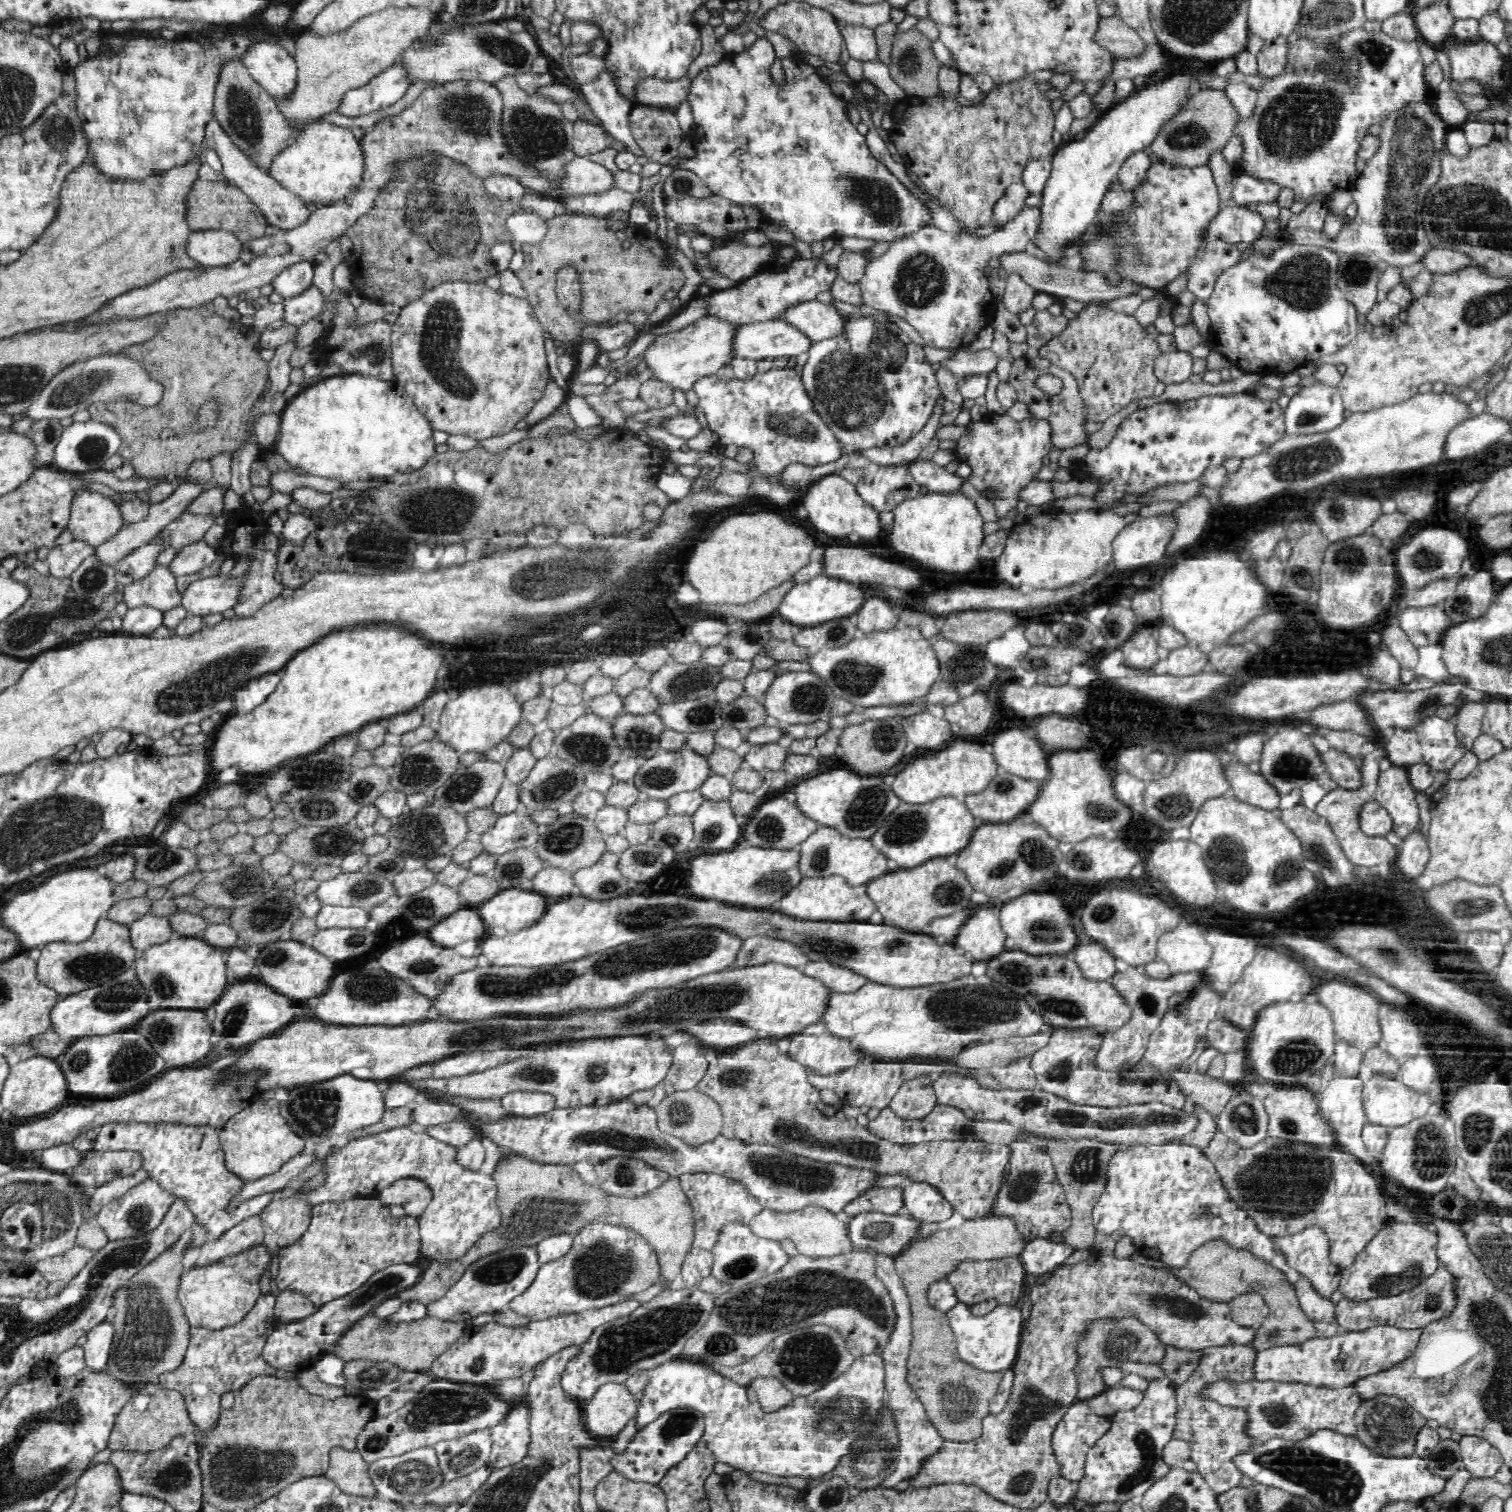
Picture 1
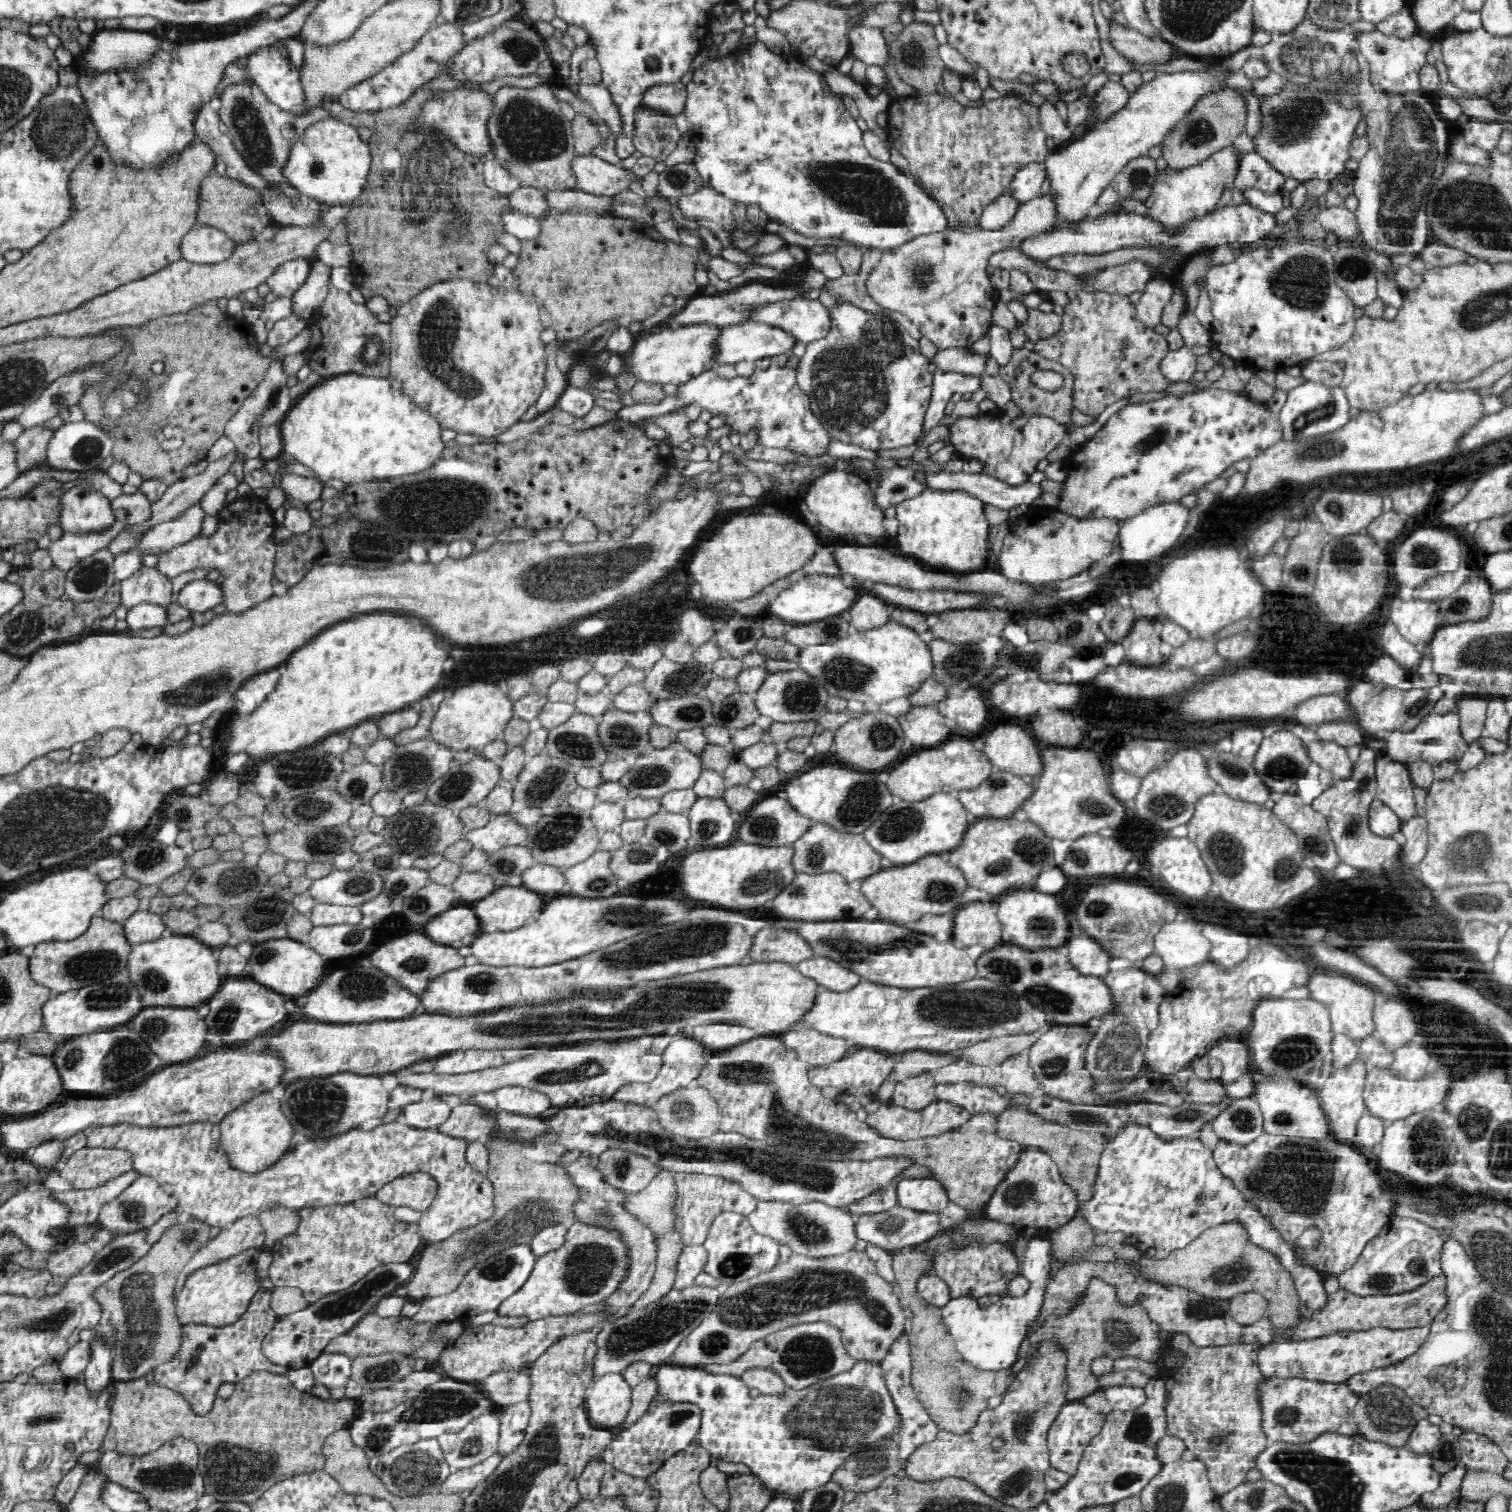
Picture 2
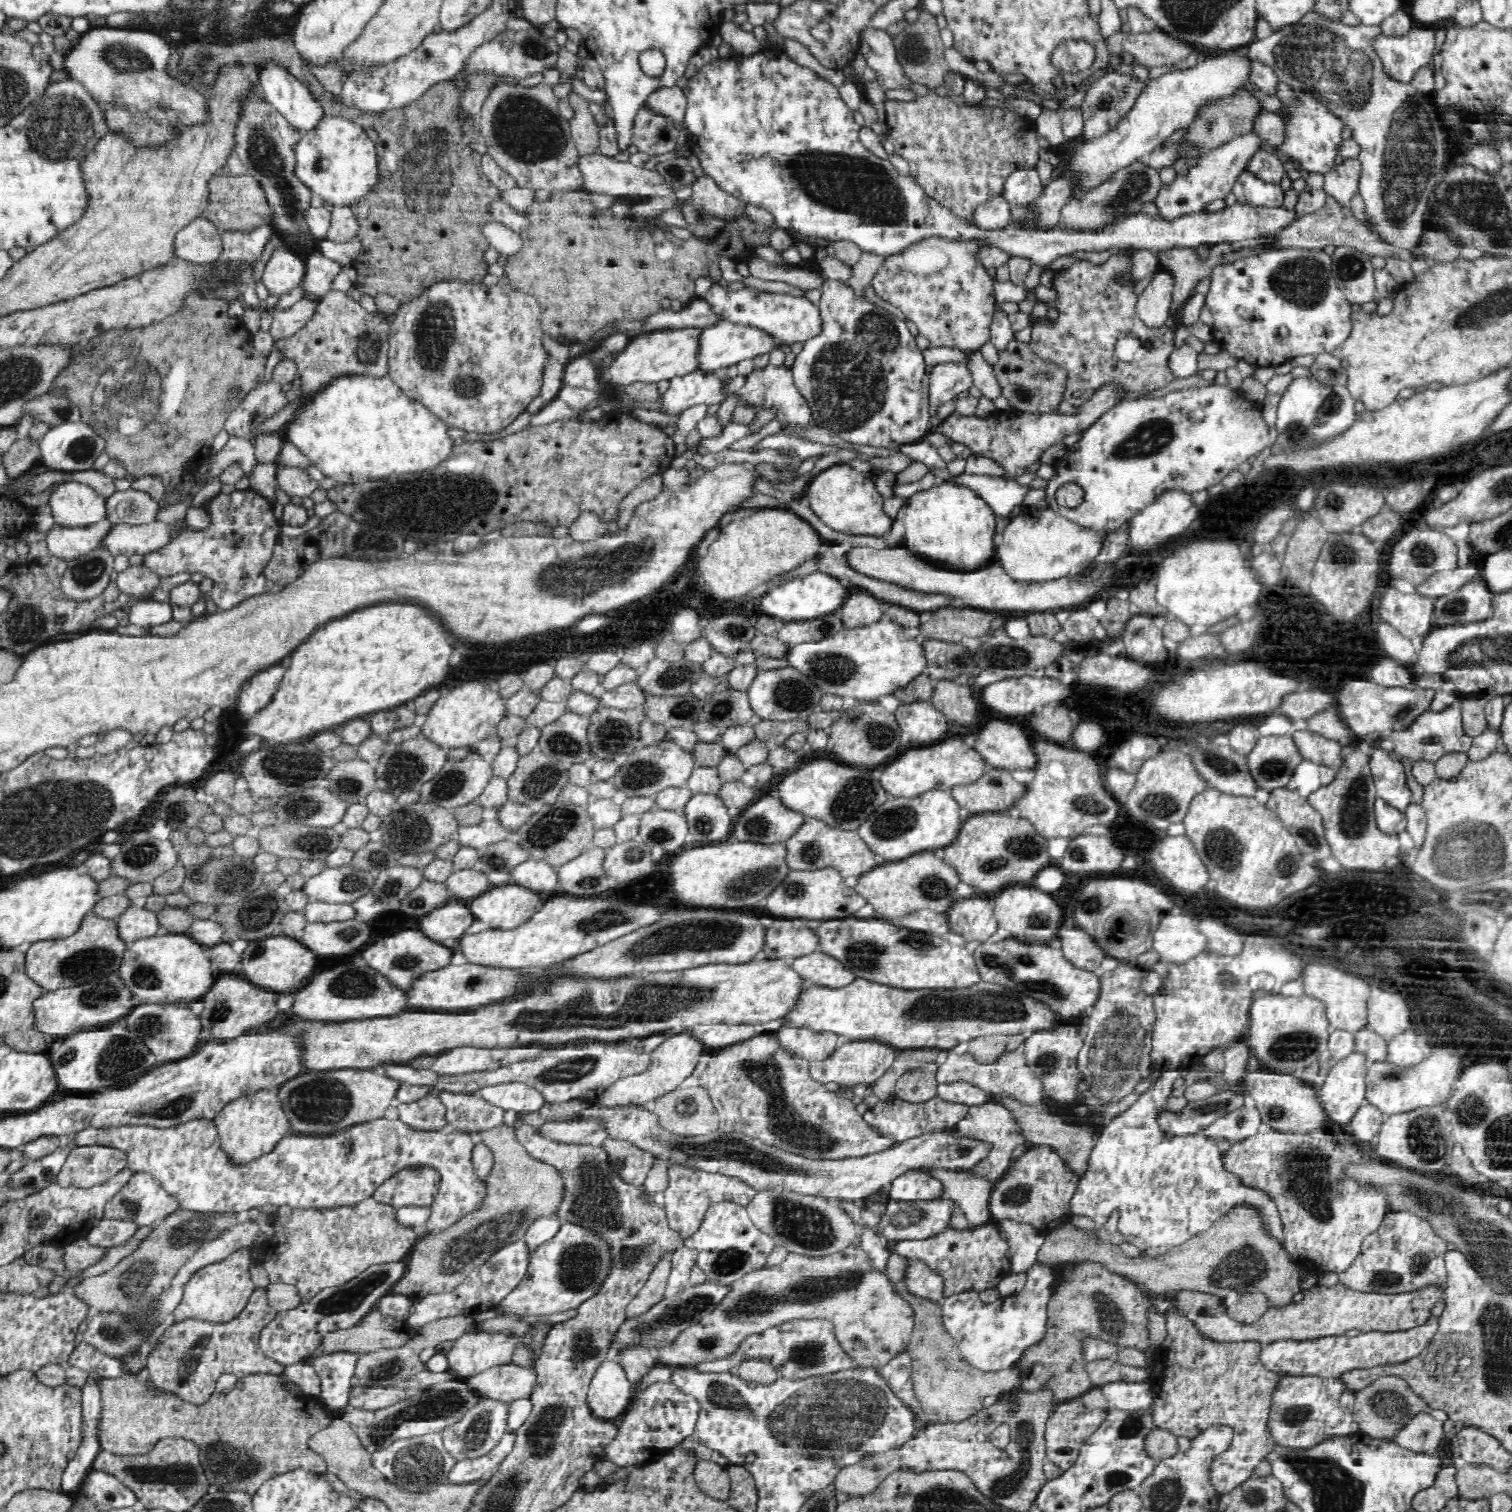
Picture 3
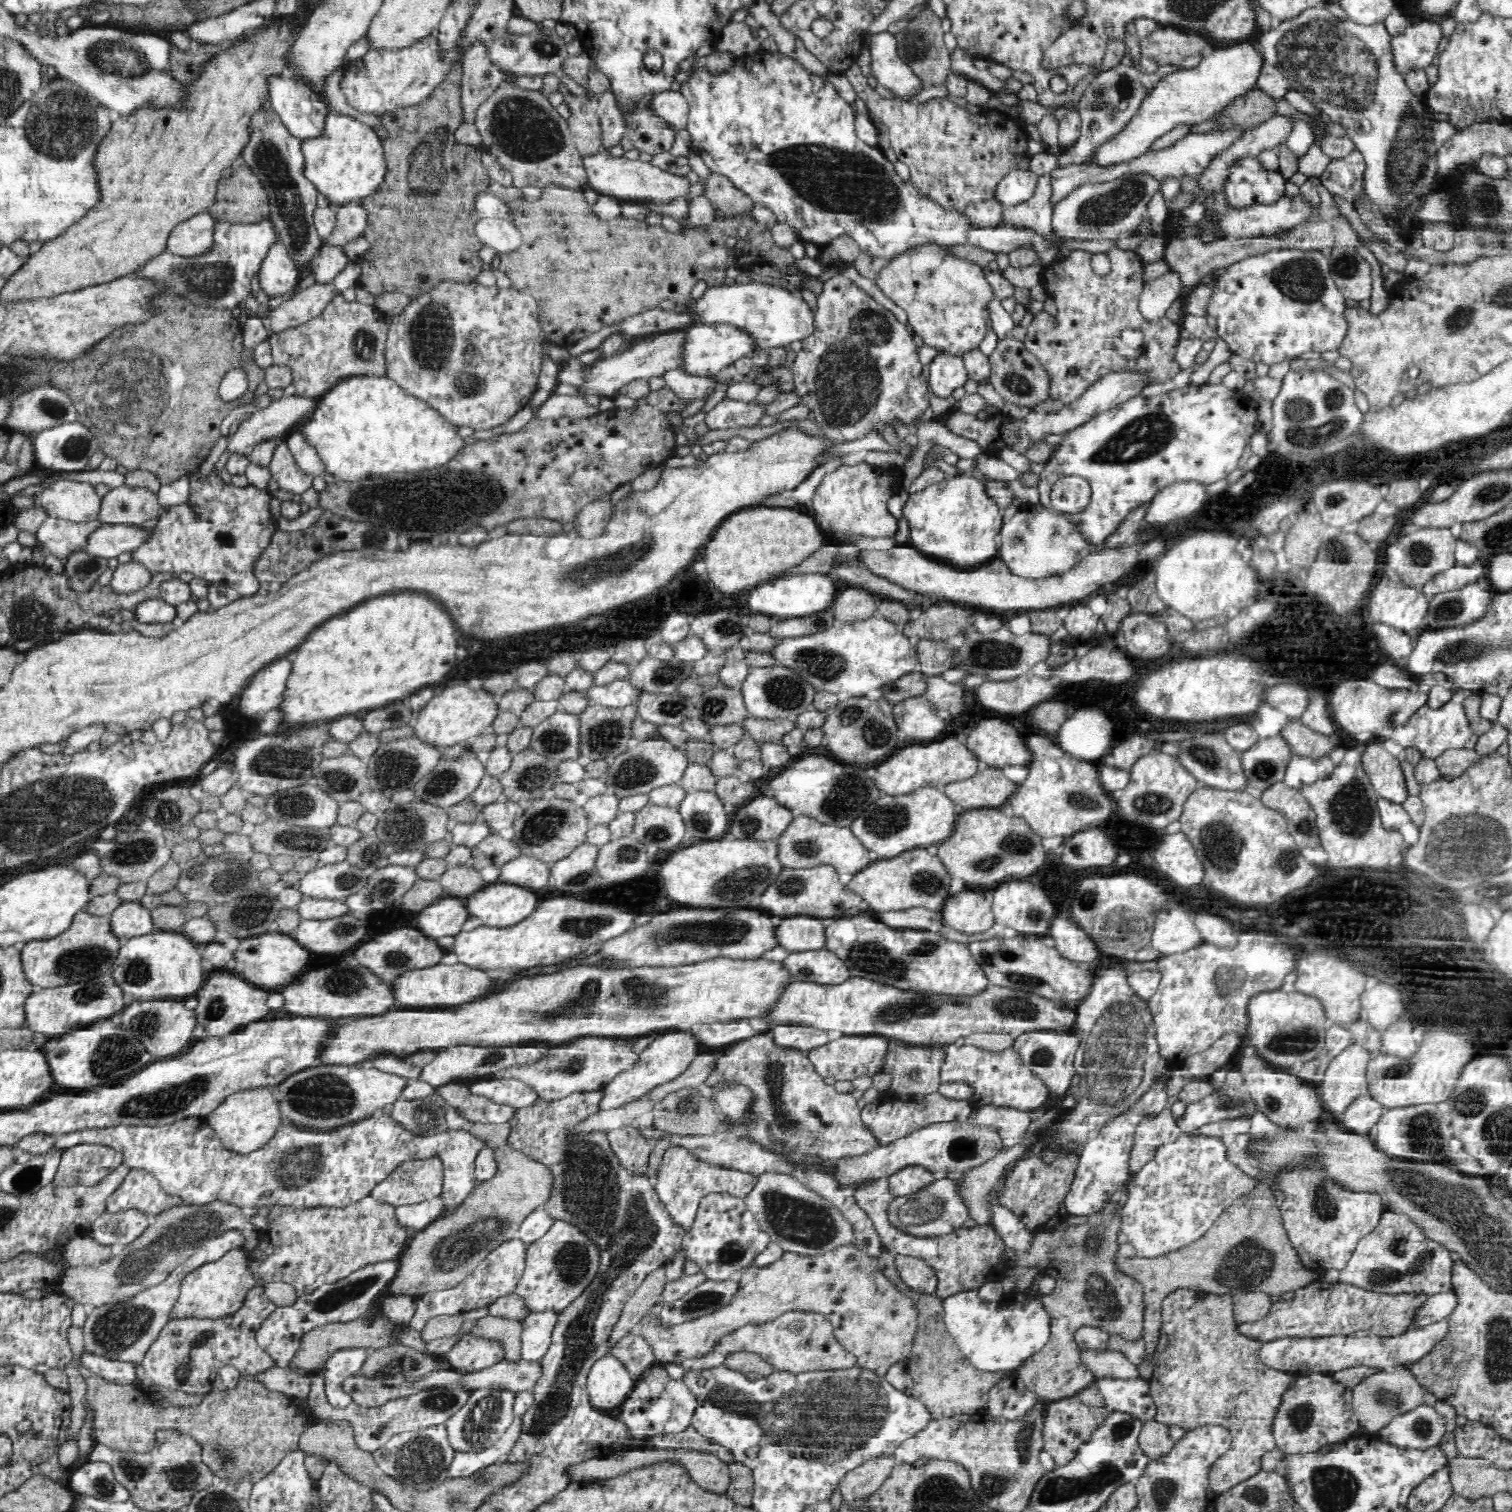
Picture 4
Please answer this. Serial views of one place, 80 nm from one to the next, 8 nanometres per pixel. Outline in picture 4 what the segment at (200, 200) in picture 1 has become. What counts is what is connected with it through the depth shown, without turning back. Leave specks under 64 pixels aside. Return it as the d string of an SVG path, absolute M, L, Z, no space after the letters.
M244 162L236 173L219 183L216 200L208 212L212 218L257 223L269 218L269 195L260 178Z

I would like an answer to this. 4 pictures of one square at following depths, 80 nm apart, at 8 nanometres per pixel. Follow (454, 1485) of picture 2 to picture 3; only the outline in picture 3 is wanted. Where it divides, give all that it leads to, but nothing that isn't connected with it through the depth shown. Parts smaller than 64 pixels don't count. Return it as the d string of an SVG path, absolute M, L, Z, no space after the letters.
M514 1429L504 1433L504 1436L486 1454L458 1459L450 1469L448 1480L452 1483L467 1483L474 1479L492 1473L510 1454L516 1440Z

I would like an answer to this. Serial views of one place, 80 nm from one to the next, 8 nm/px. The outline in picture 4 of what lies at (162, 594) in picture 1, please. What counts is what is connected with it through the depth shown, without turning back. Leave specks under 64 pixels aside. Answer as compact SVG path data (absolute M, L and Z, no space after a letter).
M134 561L118 563L112 572L109 586L118 595L131 593L146 587L151 580L151 574L147 568Z

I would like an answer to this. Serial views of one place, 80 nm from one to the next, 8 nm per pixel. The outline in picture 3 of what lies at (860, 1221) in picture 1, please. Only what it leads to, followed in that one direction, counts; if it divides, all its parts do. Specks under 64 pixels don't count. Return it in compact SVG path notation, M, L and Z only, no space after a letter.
M942 1188L942 1195L939 1197L932 1197L932 1200L890 1200L884 1217L880 1220L873 1221L876 1226L876 1231L878 1231L883 1238L886 1238L888 1242L895 1241L896 1239L925 1239L936 1237L938 1234L942 1234L950 1229L952 1214L956 1212L956 1206L954 1206L954 1202L950 1199L951 1197L944 1196Z

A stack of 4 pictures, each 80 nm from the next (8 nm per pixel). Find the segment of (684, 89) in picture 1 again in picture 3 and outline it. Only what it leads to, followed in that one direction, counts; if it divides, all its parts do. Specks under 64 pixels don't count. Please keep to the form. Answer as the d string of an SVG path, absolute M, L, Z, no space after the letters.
M677 85L656 90L647 98L645 104L656 115L672 121L677 127L685 123L687 98L683 89Z

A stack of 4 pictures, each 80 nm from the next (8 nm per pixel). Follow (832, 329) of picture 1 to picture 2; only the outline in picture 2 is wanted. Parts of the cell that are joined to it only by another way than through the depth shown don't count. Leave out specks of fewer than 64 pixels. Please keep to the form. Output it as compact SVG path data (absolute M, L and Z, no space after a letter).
M805 297L783 298L774 302L754 303L750 306L738 306L745 313L745 320L757 322L789 334L795 342L809 343L822 338L830 326L827 308L819 300L809 300Z

